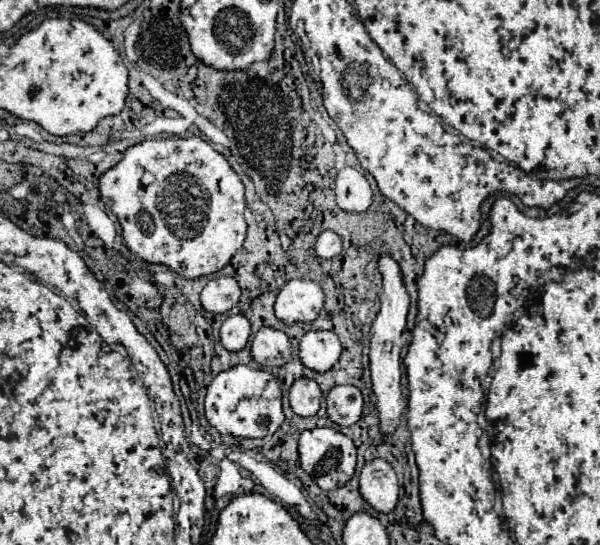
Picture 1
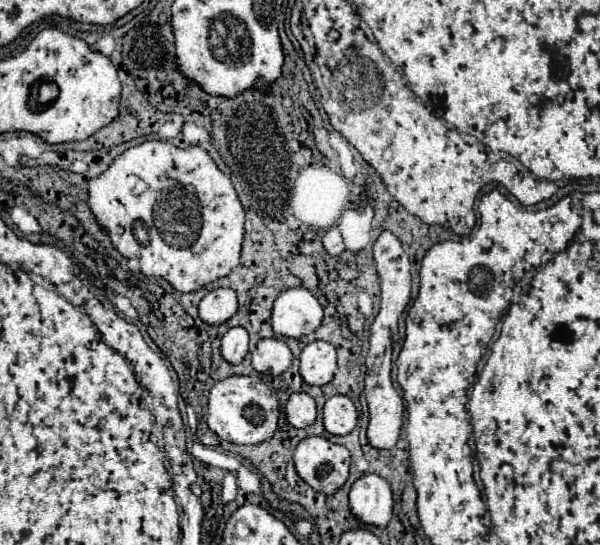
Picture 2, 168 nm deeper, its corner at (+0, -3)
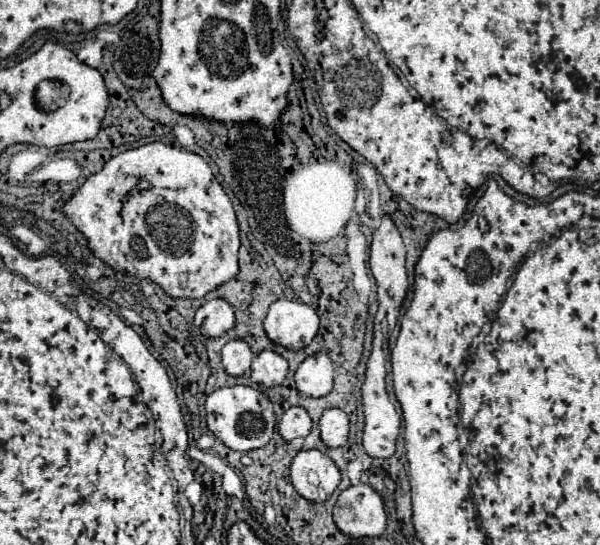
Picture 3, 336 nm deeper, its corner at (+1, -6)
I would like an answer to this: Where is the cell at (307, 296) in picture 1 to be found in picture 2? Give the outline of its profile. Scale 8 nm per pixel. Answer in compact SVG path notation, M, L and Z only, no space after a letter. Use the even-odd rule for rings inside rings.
M304 287L286 289L274 301L272 327L284 337L304 337L322 323L322 307L318 299Z

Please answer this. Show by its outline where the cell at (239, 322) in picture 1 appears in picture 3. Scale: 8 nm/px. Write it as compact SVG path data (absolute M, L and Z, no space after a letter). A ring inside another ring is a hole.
M229 340L223 346L223 368L231 376L241 376L253 360L253 352L245 340Z

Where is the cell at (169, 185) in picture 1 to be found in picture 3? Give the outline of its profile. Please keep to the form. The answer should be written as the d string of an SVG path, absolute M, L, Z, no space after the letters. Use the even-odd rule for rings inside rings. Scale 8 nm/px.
M149 142L121 152L111 158L101 172L87 178L87 182L61 210L77 226L77 230L87 236L89 248L97 258L119 268L123 266L119 256L123 252L127 268L137 278L153 280L171 298L203 298L207 292L235 278L239 272L239 224L235 208L223 186L215 180L211 166L199 154L179 150L163 142Z

